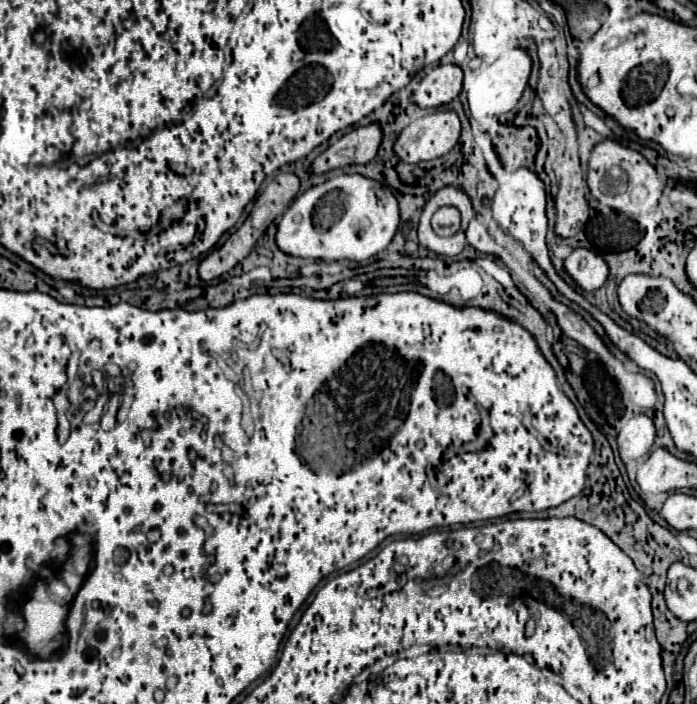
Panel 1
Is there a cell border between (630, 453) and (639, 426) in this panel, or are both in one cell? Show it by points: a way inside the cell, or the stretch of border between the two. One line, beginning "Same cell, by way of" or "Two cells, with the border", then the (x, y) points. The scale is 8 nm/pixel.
Same cell, by way of (638, 440)

